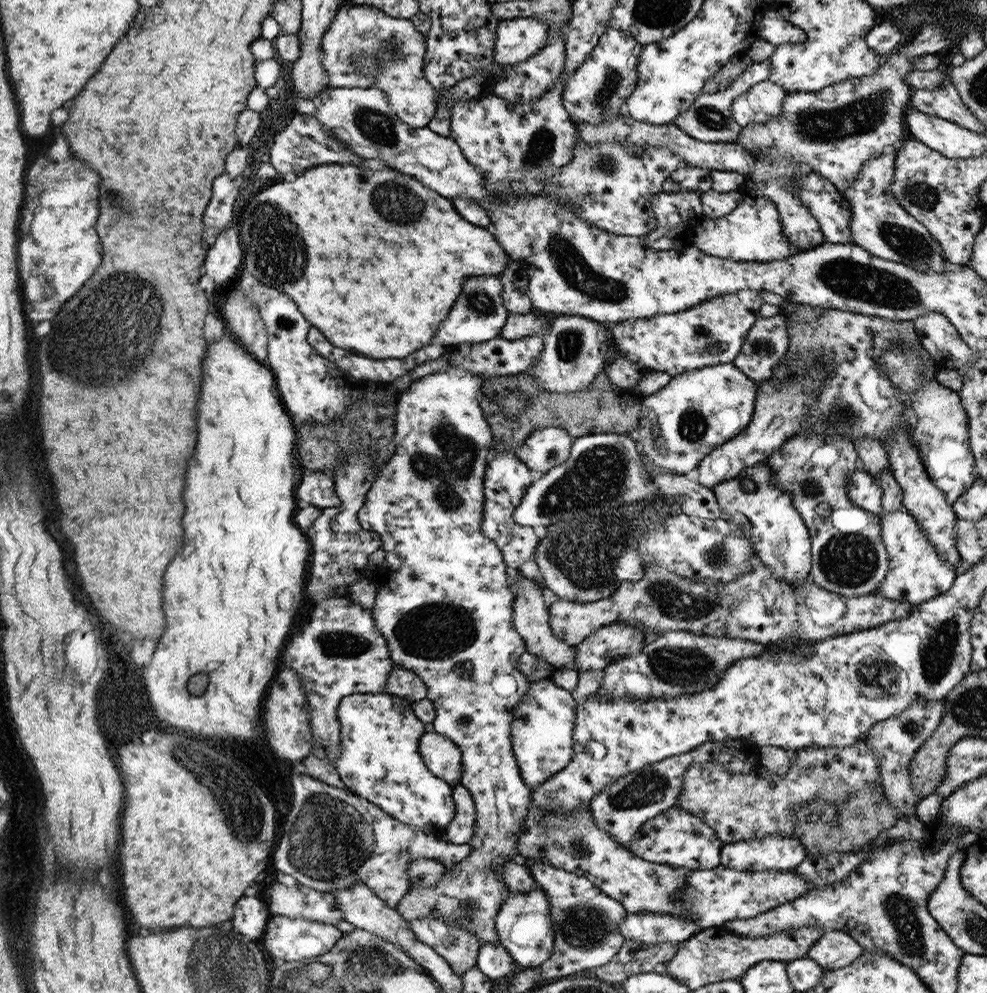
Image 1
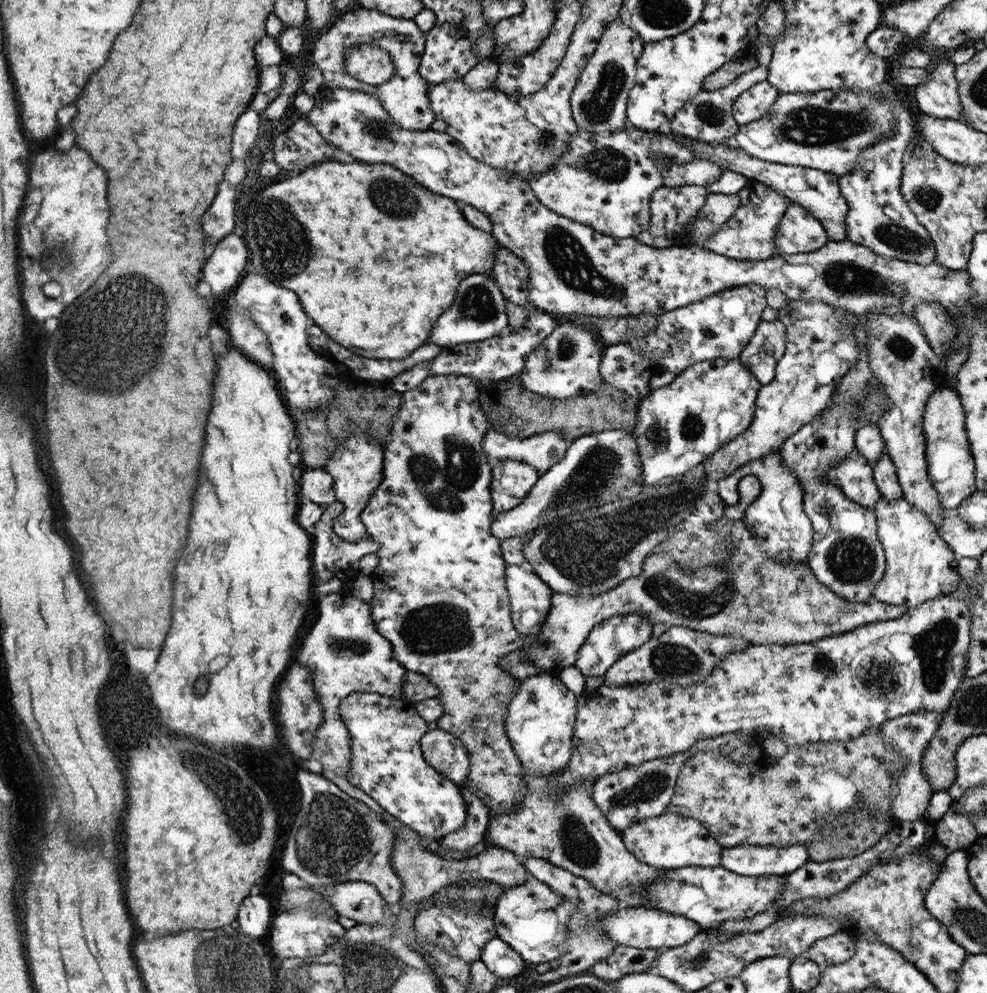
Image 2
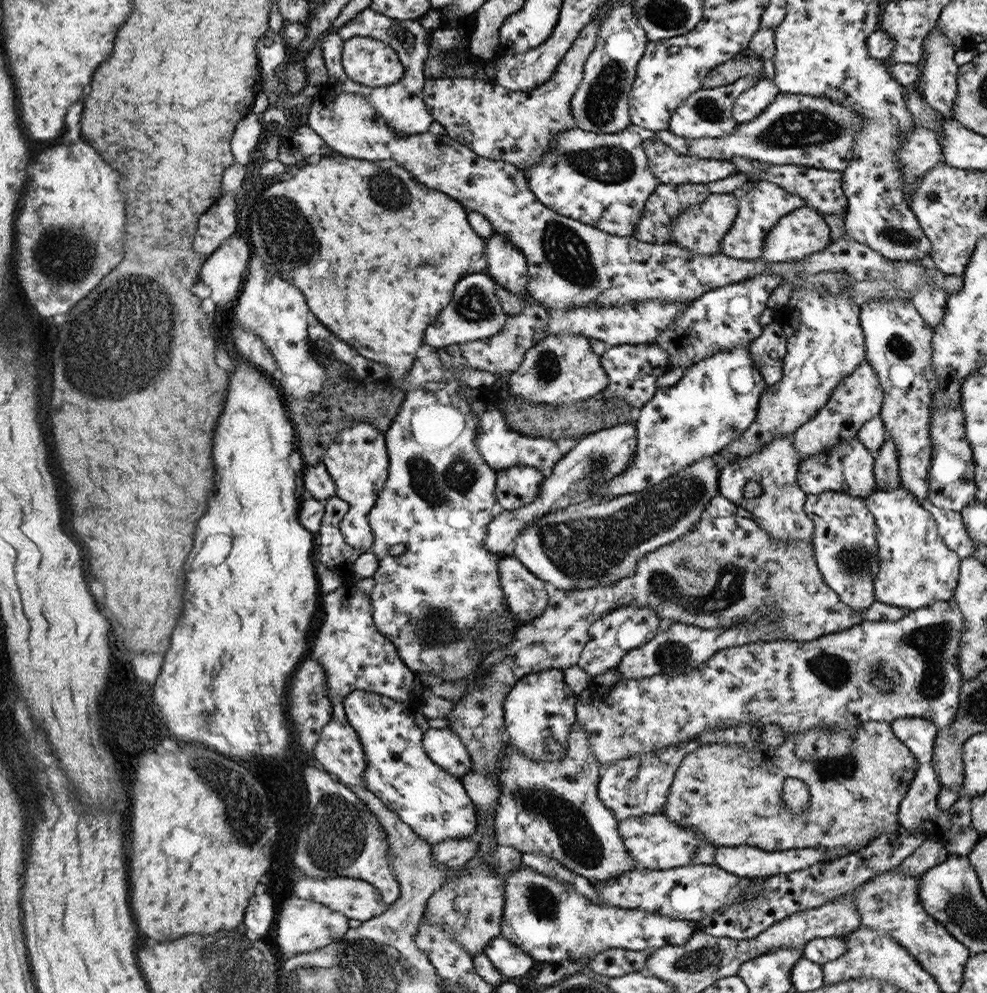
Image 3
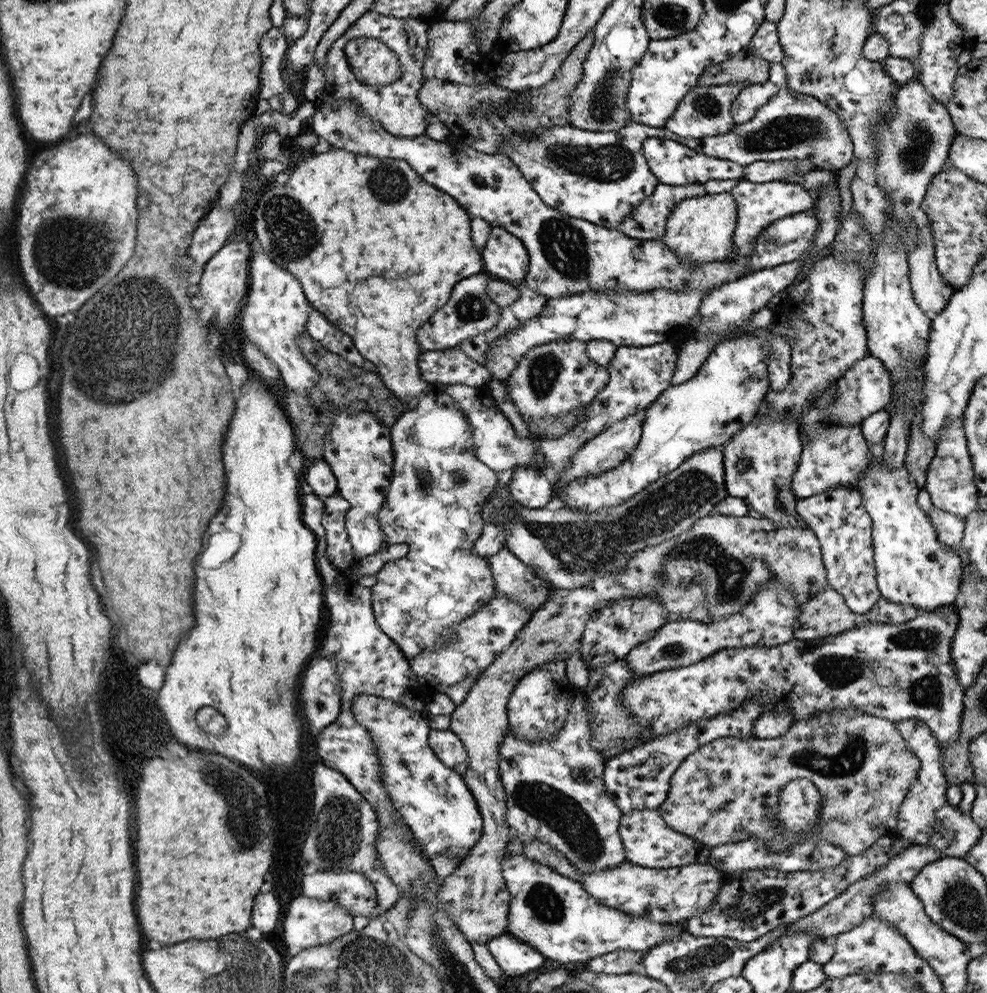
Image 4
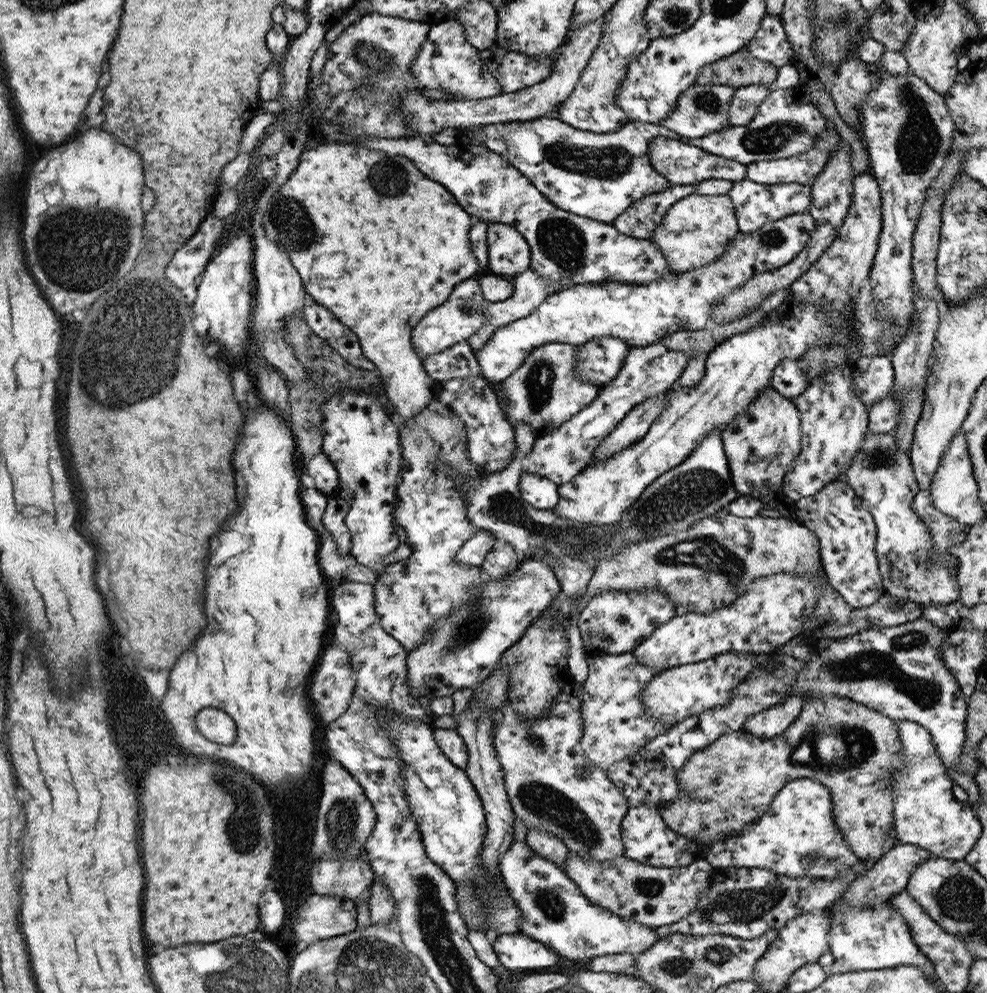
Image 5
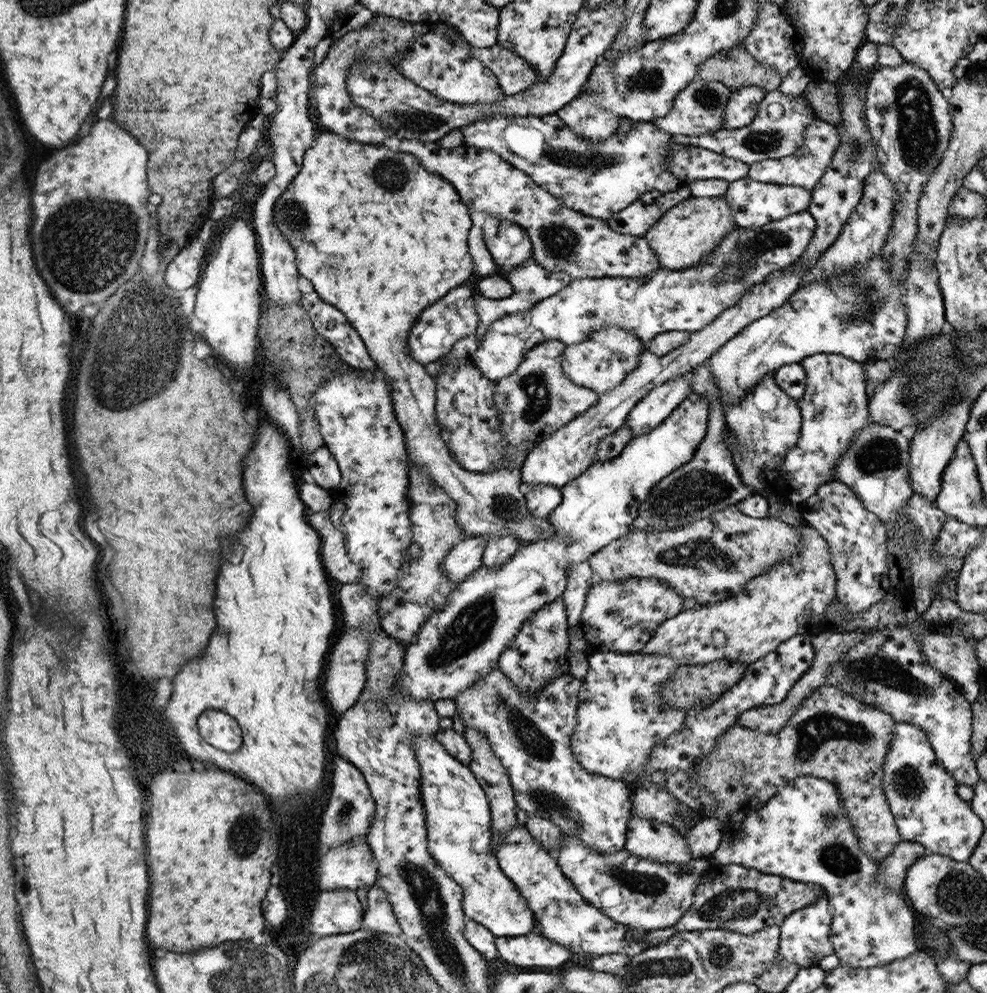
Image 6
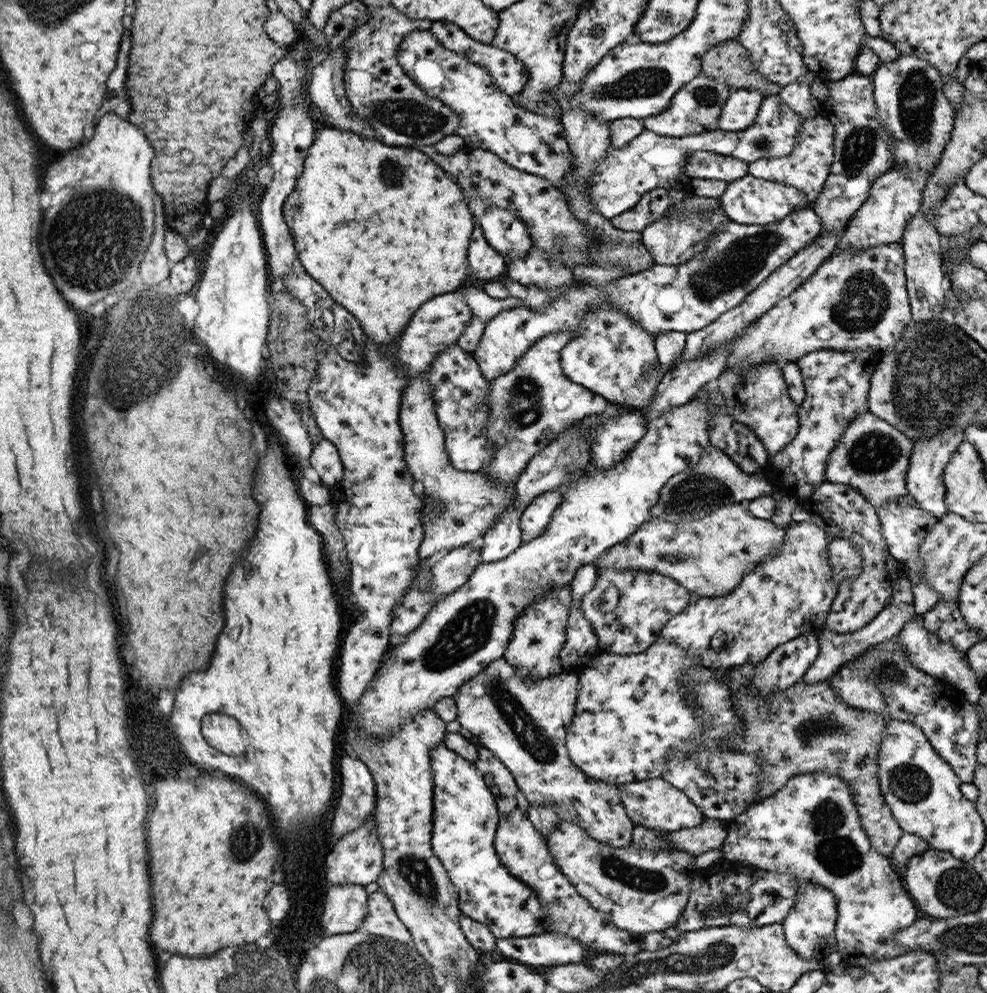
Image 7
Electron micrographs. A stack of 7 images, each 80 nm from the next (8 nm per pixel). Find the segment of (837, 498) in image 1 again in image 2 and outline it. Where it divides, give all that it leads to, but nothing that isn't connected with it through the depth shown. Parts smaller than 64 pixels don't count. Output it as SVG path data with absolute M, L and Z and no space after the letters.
M861 392L860 398L862 398L860 403L858 403L858 399L850 399L840 405L829 406L819 417L794 433L780 448L781 454L784 455L785 466L789 466L789 470L793 470L801 489L804 490L805 513L809 515L813 523L813 547L807 560L808 565L818 580L854 606L866 602L872 596L877 582L885 576L885 565L888 564L880 536L877 534L877 514L872 512L869 507L854 502L836 483L825 479L829 470L842 462L855 449L855 434L860 428L858 420L863 420L864 410L866 410L867 397L864 392Z

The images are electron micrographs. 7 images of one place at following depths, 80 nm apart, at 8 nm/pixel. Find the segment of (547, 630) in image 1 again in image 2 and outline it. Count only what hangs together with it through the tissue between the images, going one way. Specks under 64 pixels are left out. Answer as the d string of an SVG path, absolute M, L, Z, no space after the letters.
M505 565L509 597L512 599L512 619L521 636L539 636L545 618L551 607L554 591L533 571L524 570L521 565Z

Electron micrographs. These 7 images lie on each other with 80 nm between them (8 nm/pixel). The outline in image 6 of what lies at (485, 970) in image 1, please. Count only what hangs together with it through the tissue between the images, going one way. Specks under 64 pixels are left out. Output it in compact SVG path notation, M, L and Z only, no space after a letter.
M536 932L517 937L495 937L495 945L497 952L500 952L500 958L506 964L522 969L560 966L568 962L573 955L572 950Z

